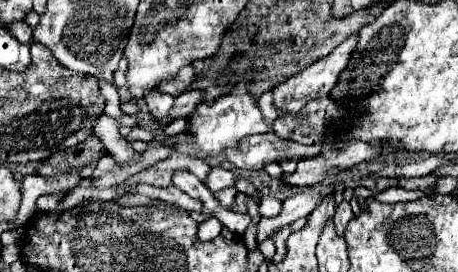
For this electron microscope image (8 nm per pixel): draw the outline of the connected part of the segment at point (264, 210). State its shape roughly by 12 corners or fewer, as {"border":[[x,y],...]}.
{"border":[[263,197],[258,206],[260,217],[279,214],[282,201]]}

